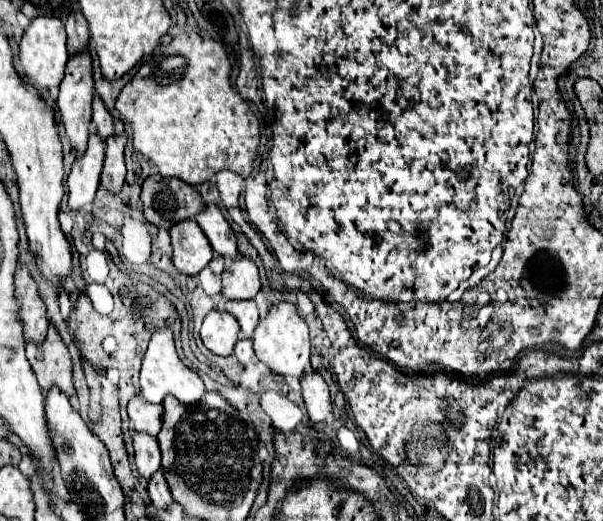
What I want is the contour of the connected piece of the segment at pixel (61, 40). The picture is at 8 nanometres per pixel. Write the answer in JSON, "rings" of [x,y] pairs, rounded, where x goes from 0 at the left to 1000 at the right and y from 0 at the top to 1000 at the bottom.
{"rings":[[[65,31],[58,35],[48,54],[41,58],[35,84],[32,84],[32,115],[38,127],[38,138],[48,154],[65,173],[81,173],[88,177],[108,142],[108,123],[114,115],[111,107],[111,69],[108,69],[108,46],[95,35],[78,35]]]}

